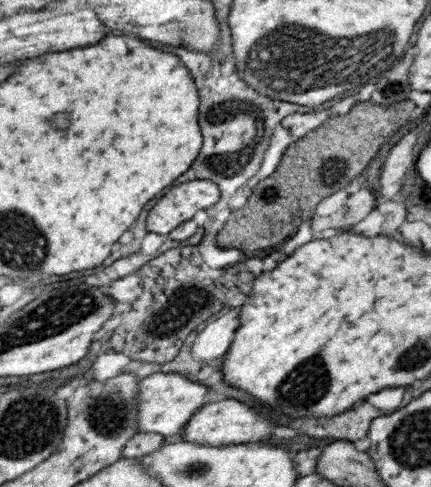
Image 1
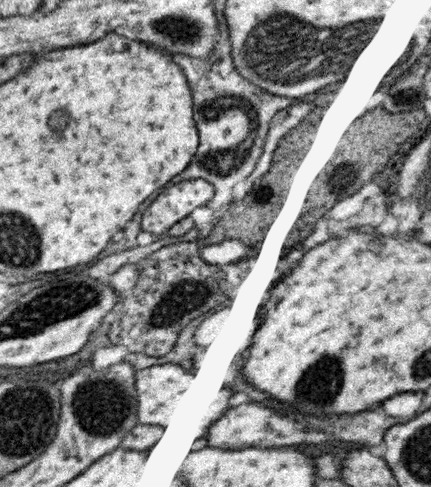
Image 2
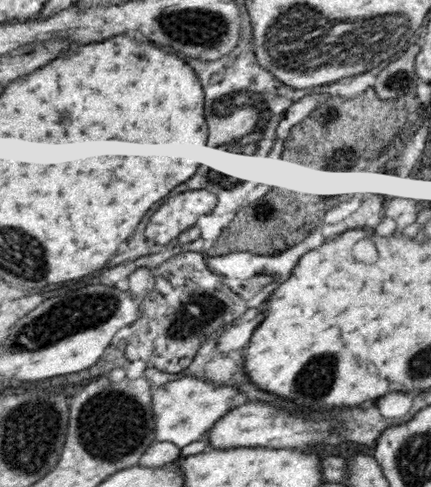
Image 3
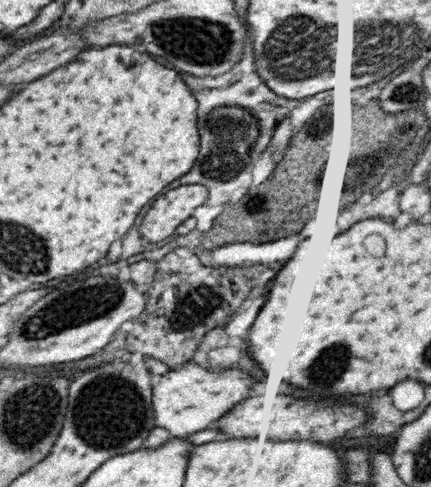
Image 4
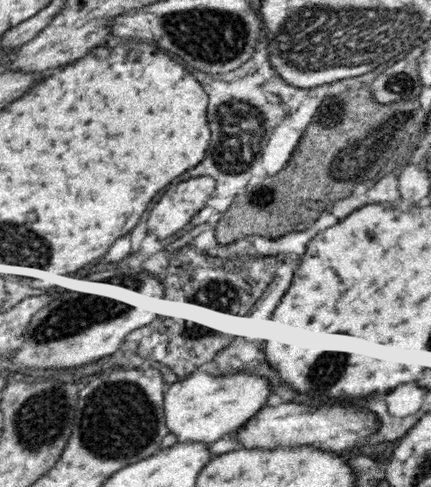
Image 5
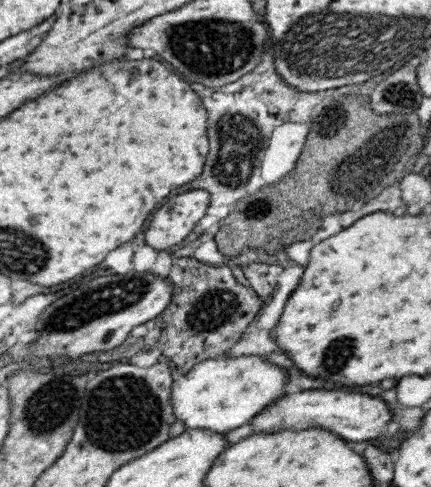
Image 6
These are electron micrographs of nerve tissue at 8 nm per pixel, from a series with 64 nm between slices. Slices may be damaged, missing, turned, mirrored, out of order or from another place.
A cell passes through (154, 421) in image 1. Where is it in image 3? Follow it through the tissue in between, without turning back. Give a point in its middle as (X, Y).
(183, 410)

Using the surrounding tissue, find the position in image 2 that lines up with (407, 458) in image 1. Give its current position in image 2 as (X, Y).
(419, 465)

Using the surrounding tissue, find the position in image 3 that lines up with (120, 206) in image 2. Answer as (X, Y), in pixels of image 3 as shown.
(123, 214)

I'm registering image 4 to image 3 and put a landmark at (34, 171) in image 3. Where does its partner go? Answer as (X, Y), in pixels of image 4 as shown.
(35, 161)

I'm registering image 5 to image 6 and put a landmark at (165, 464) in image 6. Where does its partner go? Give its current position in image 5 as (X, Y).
(163, 472)

